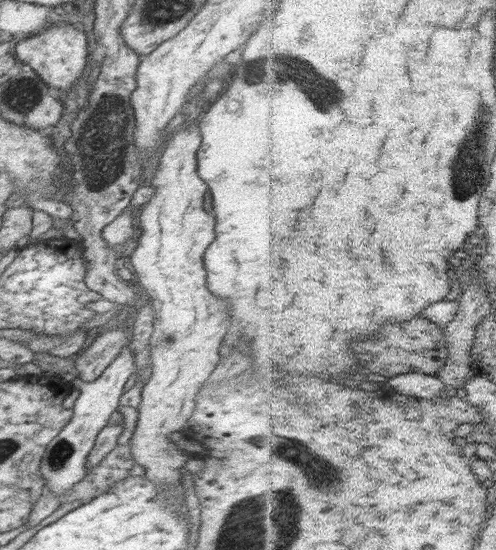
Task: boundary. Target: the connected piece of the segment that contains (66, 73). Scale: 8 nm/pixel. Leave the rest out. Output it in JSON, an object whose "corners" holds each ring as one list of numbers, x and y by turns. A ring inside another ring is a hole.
{"corners":[[53,22,44,32,23,37,16,46,16,56,20,64,32,67,50,89,59,89,66,96,66,92,74,90,74,84,80,82,79,78,88,62,86,34,78,30,78,26,72,28,72,25,62,26]]}

